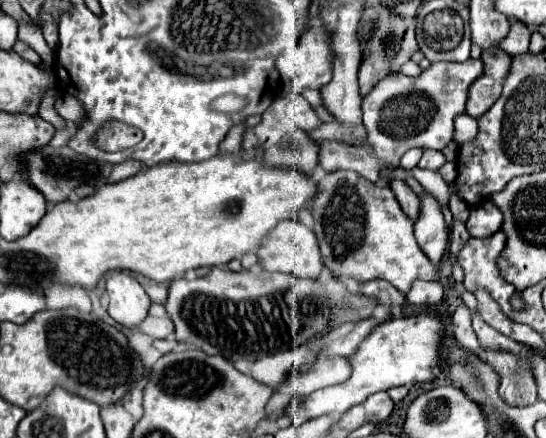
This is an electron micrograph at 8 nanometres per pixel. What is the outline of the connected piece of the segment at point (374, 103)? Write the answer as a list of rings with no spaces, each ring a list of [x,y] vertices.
[[[466,60],[466,62],[432,62],[430,68],[426,68],[420,76],[408,78],[404,74],[392,74],[384,80],[380,80],[370,94],[364,96],[362,100],[362,112],[366,112],[366,120],[378,120],[378,140],[368,140],[362,146],[340,146],[340,144],[320,144],[320,166],[330,172],[330,170],[354,170],[360,176],[368,178],[370,182],[380,182],[380,172],[382,170],[396,170],[400,168],[400,158],[406,150],[410,148],[434,148],[434,150],[444,150],[444,146],[450,144],[454,136],[454,118],[458,114],[464,114],[466,110],[466,100],[468,100],[468,90],[484,74],[484,64],[482,60]]]

